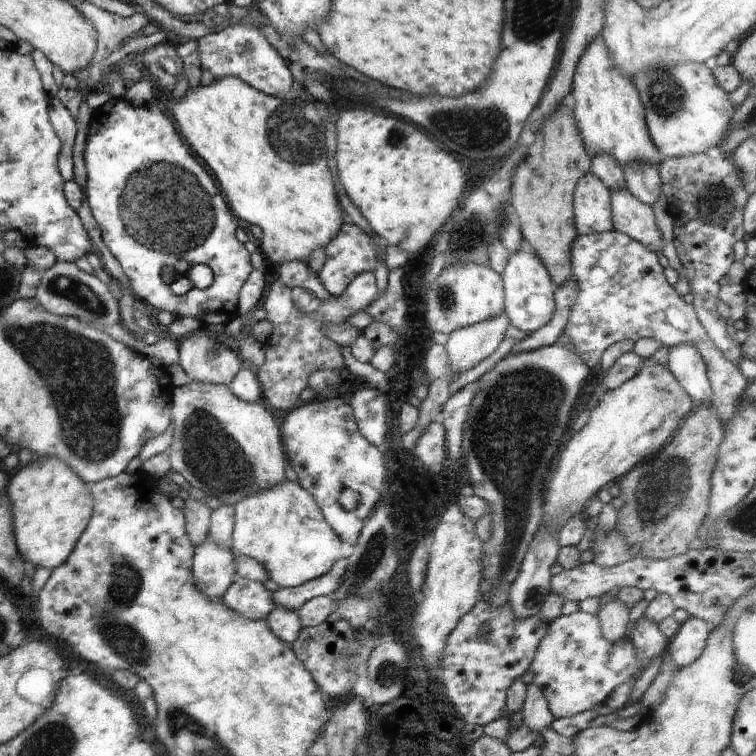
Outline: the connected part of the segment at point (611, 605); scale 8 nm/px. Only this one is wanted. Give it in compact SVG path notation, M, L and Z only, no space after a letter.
M612 600L599 610L596 616L600 622L600 630L602 630L604 638L614 642L614 640L624 636L630 622L630 609L630 606L622 604L620 600Z

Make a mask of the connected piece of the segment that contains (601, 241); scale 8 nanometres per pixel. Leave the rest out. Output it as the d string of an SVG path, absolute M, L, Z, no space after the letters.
M617 230L578 235L571 253L578 296L563 333L570 338L570 347L582 362L591 370L597 370L604 350L619 340L636 342L641 338L653 338L666 347L690 344L706 364L712 386L712 410L722 424L730 422L748 385L747 378L710 340L696 317L694 307L684 302L676 289L668 284L658 254Z

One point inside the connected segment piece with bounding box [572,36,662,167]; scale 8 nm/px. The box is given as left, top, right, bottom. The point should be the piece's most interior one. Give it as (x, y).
(610, 116)

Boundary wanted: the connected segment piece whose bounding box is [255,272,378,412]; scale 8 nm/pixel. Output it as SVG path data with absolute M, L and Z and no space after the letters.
M362 272L362 274L359 274L348 284L342 296L336 297L336 302L326 300L326 302L321 302L315 312L302 313L292 303L292 289L284 286L279 279L276 280L272 284L263 303L263 308L266 309L266 318L273 326L272 336L263 345L265 352L264 364L255 368L256 378L260 382L261 396L264 404L268 404L268 406L272 406L276 410L290 411L301 402L299 396L302 394L302 390L309 386L308 378L310 378L310 374L314 370L332 370L344 373L345 364L342 352L340 352L338 345L324 334L324 328L326 324L346 323L351 316L362 312L376 298L376 294L378 294L378 289L376 288L374 272Z

